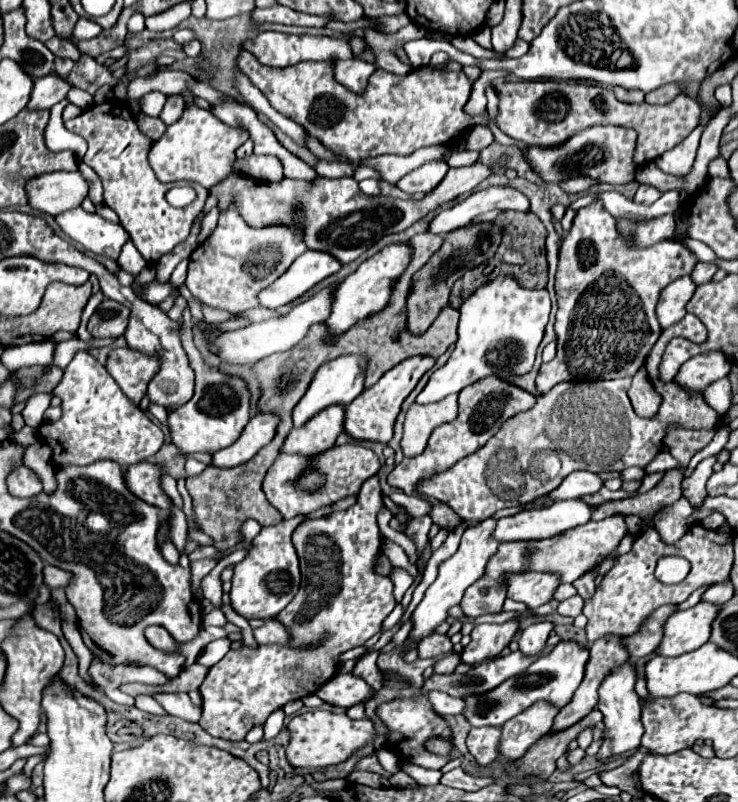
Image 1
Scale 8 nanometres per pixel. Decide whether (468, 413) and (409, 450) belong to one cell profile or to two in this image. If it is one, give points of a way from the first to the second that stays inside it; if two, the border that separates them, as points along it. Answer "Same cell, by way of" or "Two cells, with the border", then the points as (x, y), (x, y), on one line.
Two cells, with the border (405, 458), (412, 458), (423, 453), (433, 430), (441, 426), (441, 424), (455, 420), (458, 414), (458, 395)

